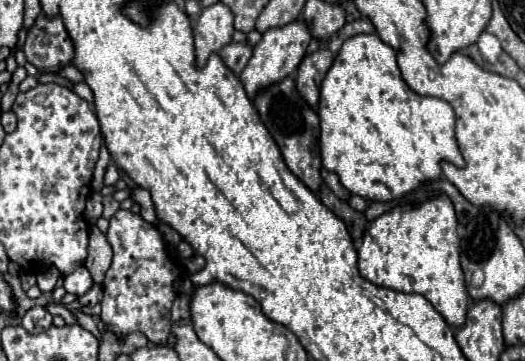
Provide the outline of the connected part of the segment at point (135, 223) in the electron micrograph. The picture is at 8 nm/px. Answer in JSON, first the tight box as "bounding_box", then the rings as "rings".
{"bounding_box":[102,210,178,344],"rings":[[[118,210],[112,218],[110,218],[110,228],[106,234],[112,250],[114,250],[114,260],[110,270],[106,272],[104,278],[104,298],[102,298],[102,322],[110,326],[110,330],[114,330],[116,334],[128,334],[128,332],[142,332],[150,342],[154,344],[166,344],[168,334],[170,334],[170,306],[174,300],[174,290],[172,284],[178,278],[178,266],[174,264],[174,260],[170,260],[164,240],[160,236],[160,232],[148,224],[146,220],[140,218],[140,214],[134,214],[130,210]]]}

